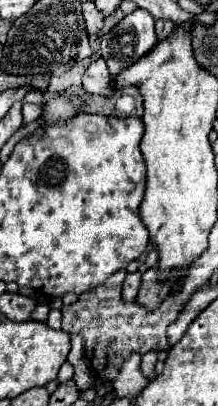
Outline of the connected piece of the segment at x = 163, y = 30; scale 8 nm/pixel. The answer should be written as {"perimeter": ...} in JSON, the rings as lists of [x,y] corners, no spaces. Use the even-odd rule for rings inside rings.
{"perimeter":[[[165,19],[155,21],[155,35],[157,35],[159,41],[167,39],[173,31],[175,31],[175,25],[173,25],[173,23],[169,23],[169,21],[165,21]]]}

